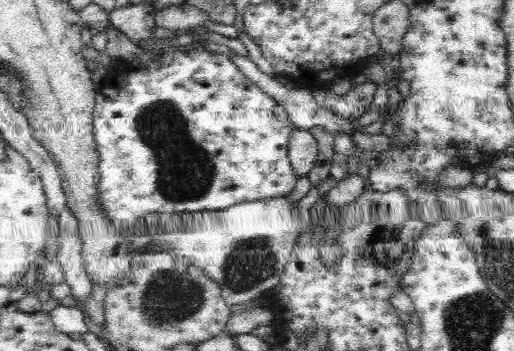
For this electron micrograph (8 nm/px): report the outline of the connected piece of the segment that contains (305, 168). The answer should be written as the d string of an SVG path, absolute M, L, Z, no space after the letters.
M294 128L288 141L288 157L296 177L311 171L317 156L317 141L308 129Z

